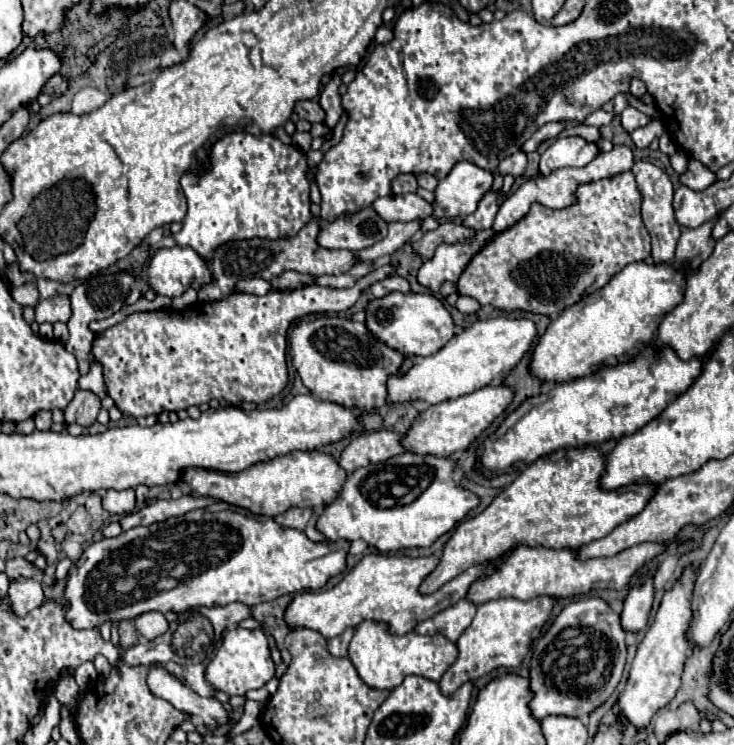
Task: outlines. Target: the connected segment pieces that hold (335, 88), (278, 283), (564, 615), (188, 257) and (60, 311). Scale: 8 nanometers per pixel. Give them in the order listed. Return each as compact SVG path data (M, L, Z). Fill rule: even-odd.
M333 77L320 92L319 104L325 111L326 117L324 123L328 127L335 127L339 117L341 117L341 111L343 111L343 105L341 105L341 95L339 95L339 83L341 79L339 77Z
M285 271L271 281L273 289L281 289L281 291L283 289L297 289L297 287L303 287L303 285L313 285L313 283L315 283L313 275L303 275L303 273L297 273L297 271Z
M601 597L571 601L553 619L551 627L533 649L529 665L533 699L529 707L535 719L541 721L547 715L583 717L595 711L619 685L625 659L627 645L625 629L621 629L621 615L615 613ZM579 647L587 647L591 651L591 661L579 663L575 659L575 651Z
M159 249L147 269L147 281L157 295L181 297L187 289L201 289L213 283L209 263L193 249Z
M67 295L41 299L41 303L35 305L35 321L39 325L41 323L55 323L55 321L67 323L69 317L71 317L71 307L69 307Z

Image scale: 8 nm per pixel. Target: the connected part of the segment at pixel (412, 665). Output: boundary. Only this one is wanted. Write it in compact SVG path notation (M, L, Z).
M363 621L349 643L349 659L355 665L359 677L373 689L395 689L407 675L419 675L431 681L439 681L441 675L457 659L457 647L443 635L389 635L383 623Z

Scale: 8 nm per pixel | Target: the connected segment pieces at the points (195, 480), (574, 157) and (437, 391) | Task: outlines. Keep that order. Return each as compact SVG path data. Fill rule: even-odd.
M293 451L283 457L275 457L267 463L257 463L241 473L221 473L209 469L189 469L181 477L191 487L193 497L213 497L229 505L247 509L255 515L275 517L285 513L289 507L321 507L331 503L345 481L345 471L339 463L321 451Z
M559 137L541 155L539 171L547 175L559 167L585 167L589 161L593 161L597 153L597 145L585 141L583 137Z
M495 317L495 319L485 319L485 321L475 321L471 327L463 329L457 333L445 347L441 347L437 353L429 357L411 357L411 367L405 369L403 373L397 373L389 377L387 381L387 405L399 405L399 403L417 403L417 401L427 401L427 403L441 403L447 401L449 397L463 397L465 393L473 393L473 389L483 389L485 385L501 383L505 375L521 361L525 351L531 347L533 339L537 335L535 323L529 319L507 319L507 317Z

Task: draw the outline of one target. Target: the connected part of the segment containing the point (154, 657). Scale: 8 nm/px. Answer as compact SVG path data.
M171 622L170 628L165 635L159 635L157 639L153 641L141 641L139 645L127 649L123 653L125 661L129 665L147 665L147 663L169 663L173 661L175 663L184 664L185 657L179 657L173 649L171 649L171 637L177 629L177 623Z

